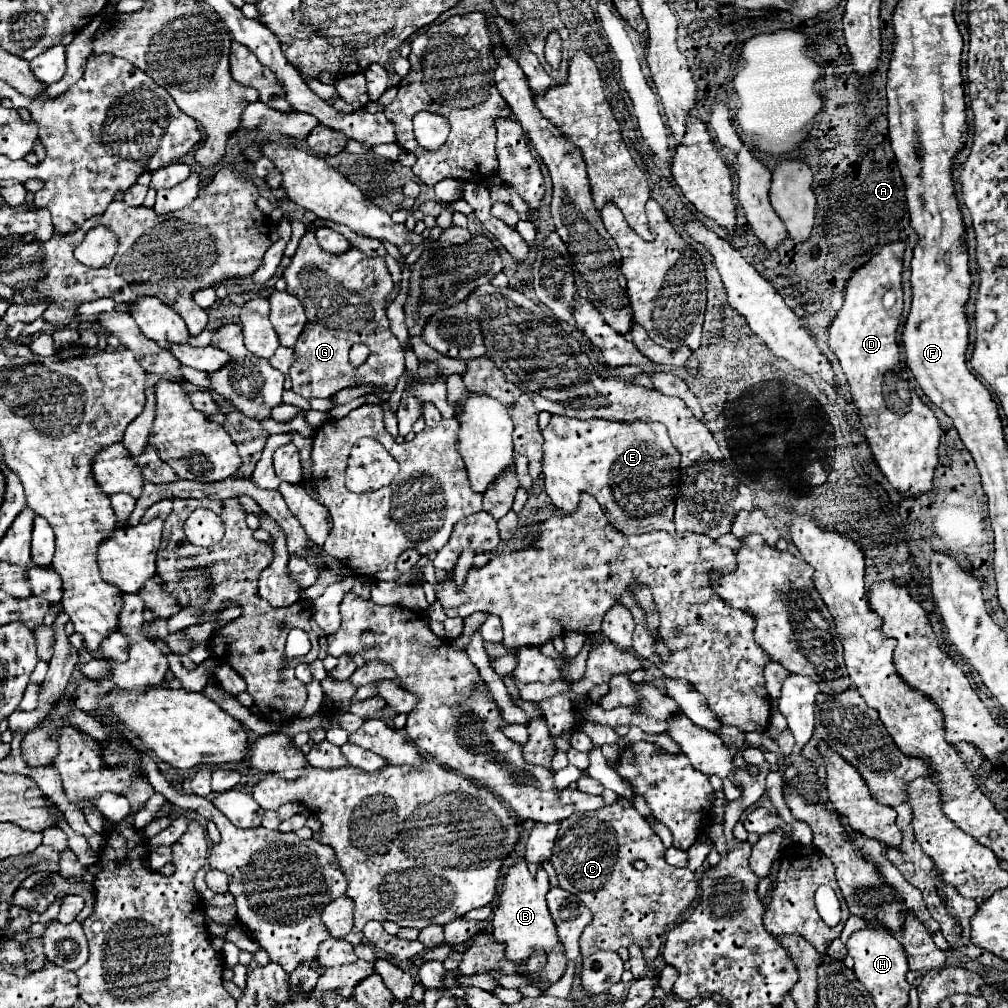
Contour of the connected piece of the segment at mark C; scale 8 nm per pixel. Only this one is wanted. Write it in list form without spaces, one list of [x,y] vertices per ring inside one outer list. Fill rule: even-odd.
[[[620,796],[610,806],[604,806],[590,814],[572,814],[570,818],[560,822],[558,838],[554,844],[552,866],[556,868],[560,886],[570,894],[576,894],[592,912],[592,922],[584,928],[580,938],[582,956],[590,956],[600,950],[616,952],[620,946],[628,948],[630,944],[642,948],[646,962],[652,962],[658,956],[668,926],[678,922],[678,916],[696,898],[696,888],[698,888],[694,872],[690,872],[688,868],[676,868],[666,864],[664,852],[666,848],[662,840],[652,832],[644,816],[640,816],[624,796]],[[638,860],[644,860],[648,864],[644,872],[638,872],[634,868],[634,862]]]

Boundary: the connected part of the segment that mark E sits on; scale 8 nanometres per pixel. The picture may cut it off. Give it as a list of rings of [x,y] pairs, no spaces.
[[[552,416],[542,432],[544,458],[542,474],[552,504],[572,512],[578,494],[592,494],[608,514],[608,522],[624,532],[636,530],[674,530],[674,498],[678,494],[678,450],[674,450],[666,428],[660,422],[614,422],[578,420]]]

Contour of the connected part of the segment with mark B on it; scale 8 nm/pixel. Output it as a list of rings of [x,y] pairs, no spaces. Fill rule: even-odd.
[[[518,858],[516,864],[508,868],[508,872],[502,876],[502,880],[504,884],[500,888],[498,904],[492,914],[492,934],[498,942],[506,944],[506,958],[512,962],[524,962],[534,950],[544,950],[548,954],[544,972],[532,980],[536,986],[540,986],[542,982],[554,984],[564,974],[566,958],[564,958],[562,944],[558,942],[554,920],[546,906],[546,892],[550,888],[548,874],[544,872],[544,868],[538,868],[536,874],[530,874],[526,862]]]

